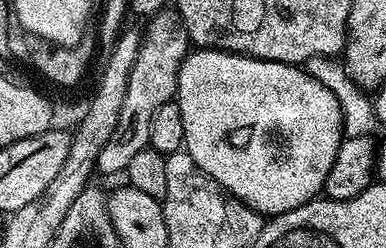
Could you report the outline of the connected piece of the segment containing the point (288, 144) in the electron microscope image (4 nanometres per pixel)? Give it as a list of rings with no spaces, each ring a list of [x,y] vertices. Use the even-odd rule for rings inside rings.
[[[192,49],[180,63],[174,101],[182,109],[186,128],[184,147],[227,194],[250,205],[265,217],[281,215],[317,198],[345,138],[344,114],[338,97],[314,81],[303,66],[236,55],[233,51]]]

